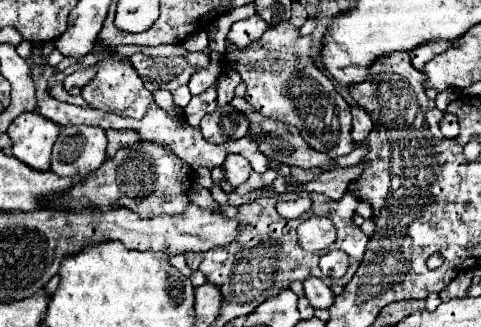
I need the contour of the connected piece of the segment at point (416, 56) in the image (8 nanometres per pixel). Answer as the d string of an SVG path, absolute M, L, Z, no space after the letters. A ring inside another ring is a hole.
M438 41L436 45L424 45L424 47L420 47L420 49L414 49L414 51L410 53L412 65L414 65L418 71L422 71L422 67L424 67L430 59L434 59L438 53L446 51L448 47L450 47L450 43L446 43L446 41Z

